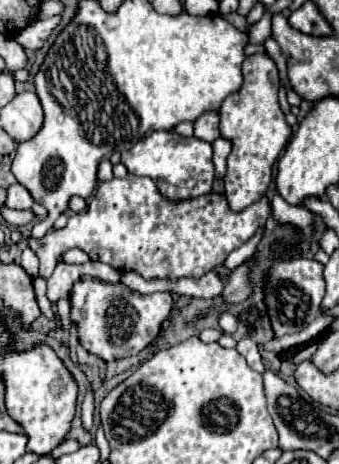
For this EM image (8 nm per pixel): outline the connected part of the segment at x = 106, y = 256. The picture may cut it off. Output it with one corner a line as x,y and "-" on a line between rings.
127,174
125,178
113,178
109,182
99,182
95,190
95,200
89,202
87,210
75,214
69,218
67,226
63,230
47,232
41,240
29,238
27,246
37,254
39,258
39,274
43,278
49,278
55,264
61,260
61,256
71,248
81,248
91,260
105,262
119,272
139,272
143,278
201,278
215,266
223,264
227,254
231,254
235,248
245,244
257,228
265,224
269,218
271,206
267,196
257,200
255,204
245,208
239,214
233,214
225,196
209,192
207,196
193,198
193,200
181,200
181,202
169,202
163,198
155,186
155,182
147,176
135,176

